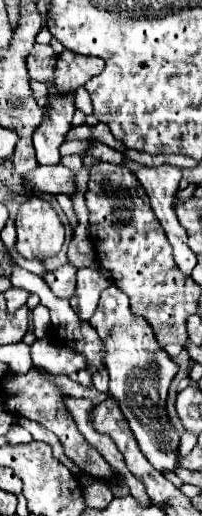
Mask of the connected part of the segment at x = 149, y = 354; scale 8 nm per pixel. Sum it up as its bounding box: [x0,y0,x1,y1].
[90,285,180,473]

